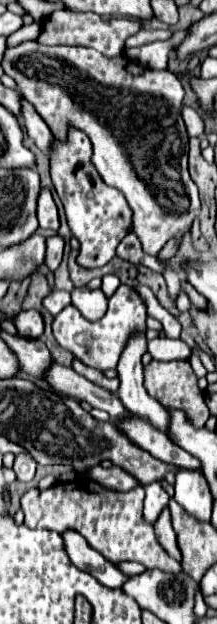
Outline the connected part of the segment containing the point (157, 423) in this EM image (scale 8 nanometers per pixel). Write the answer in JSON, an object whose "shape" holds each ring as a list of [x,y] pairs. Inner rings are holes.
{"shape":[[[145,332],[131,334],[117,366],[117,374],[121,380],[117,394],[127,410],[151,420],[151,424],[161,432],[167,432],[167,412],[163,412],[163,406],[155,398],[151,398],[143,386],[141,358],[145,352],[147,352]]]}

